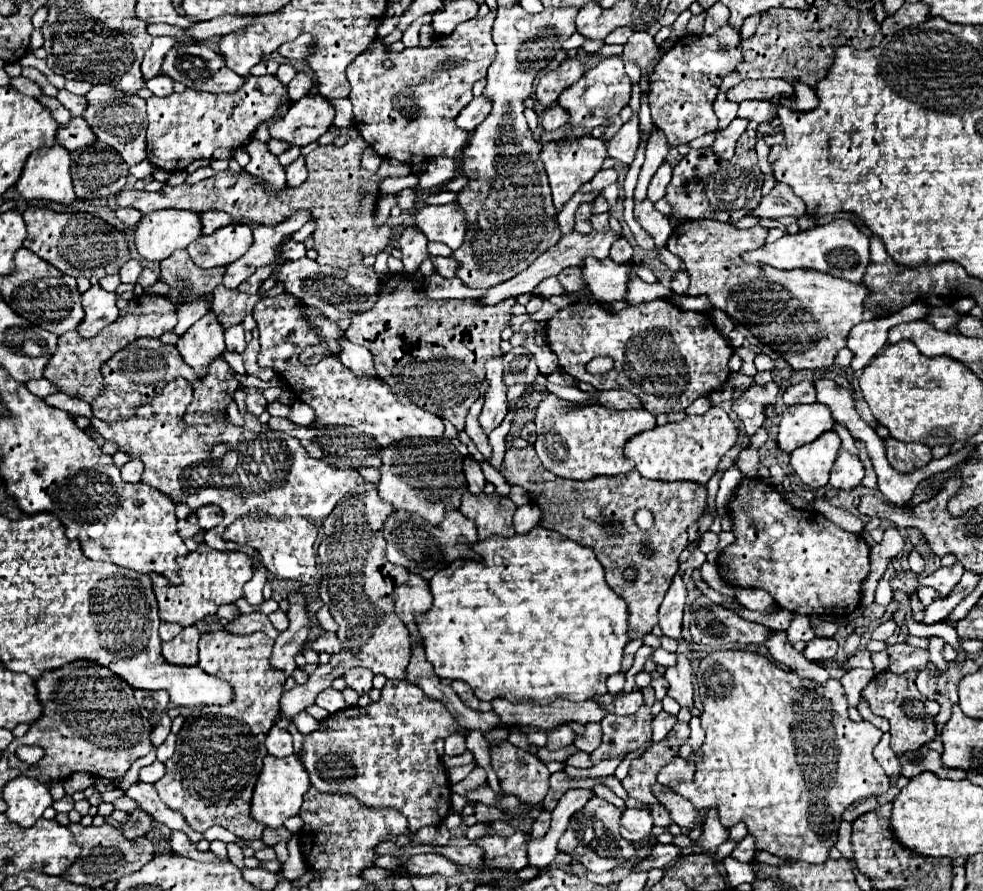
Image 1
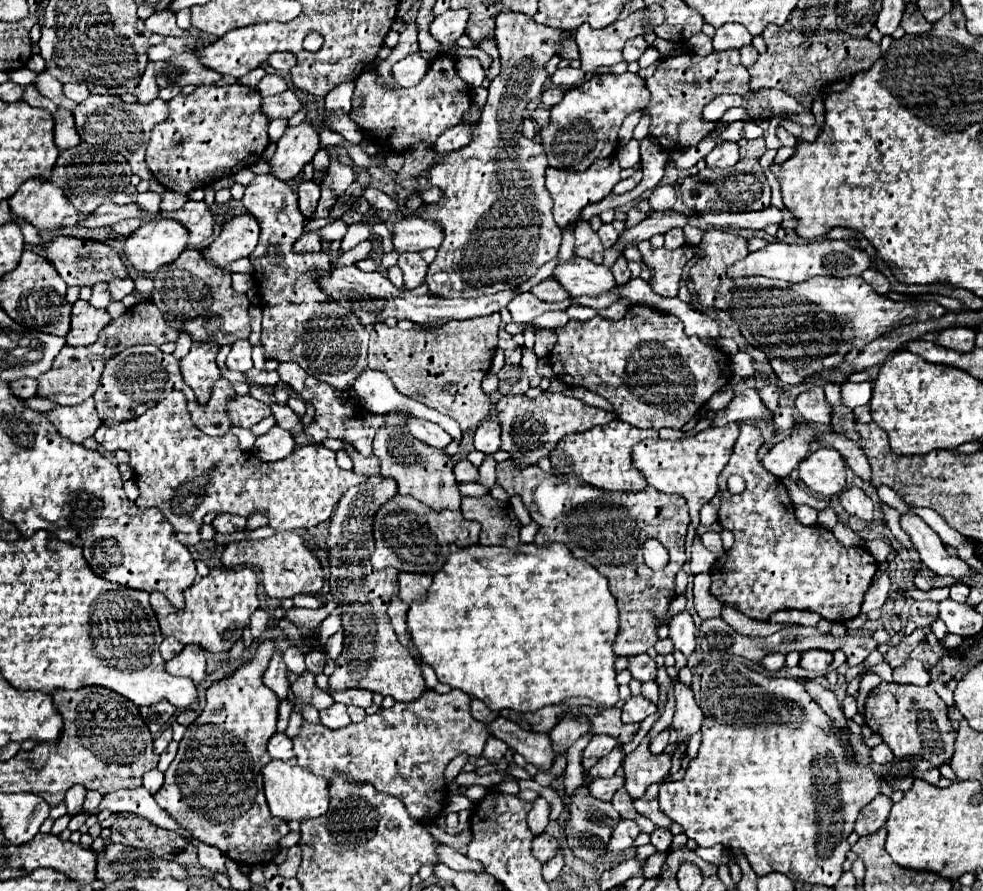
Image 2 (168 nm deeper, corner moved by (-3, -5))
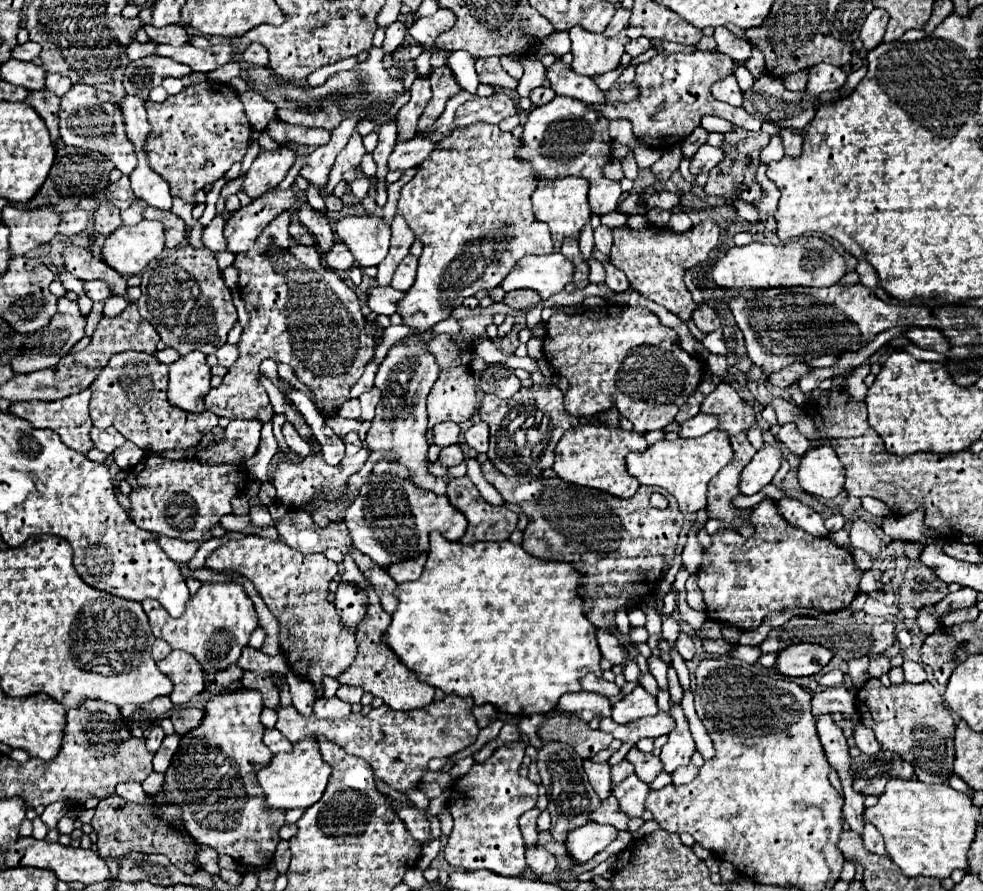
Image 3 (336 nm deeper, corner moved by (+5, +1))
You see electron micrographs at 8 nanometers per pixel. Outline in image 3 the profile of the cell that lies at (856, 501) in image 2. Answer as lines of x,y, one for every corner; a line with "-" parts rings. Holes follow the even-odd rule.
855,522
851,526
851,546
867,552
871,560
877,560
881,554
881,540
875,536
873,528
867,522

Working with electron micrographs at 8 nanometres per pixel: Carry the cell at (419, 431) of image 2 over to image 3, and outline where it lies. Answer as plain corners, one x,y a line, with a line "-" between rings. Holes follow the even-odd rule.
441,422
437,424
437,428
433,428
433,442
437,446
451,446
459,442
459,434
461,428
455,422

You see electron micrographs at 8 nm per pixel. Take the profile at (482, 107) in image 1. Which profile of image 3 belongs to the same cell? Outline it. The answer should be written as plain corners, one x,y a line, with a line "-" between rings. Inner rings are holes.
419,136
407,142
397,142
387,160
387,170
393,172
393,170
409,170
413,166
419,166
429,156
431,148
435,148
435,142

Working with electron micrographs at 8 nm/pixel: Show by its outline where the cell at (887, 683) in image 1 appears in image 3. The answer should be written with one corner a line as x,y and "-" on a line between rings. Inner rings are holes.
867,680
855,696
855,706
861,720
873,728
881,750
891,750
909,762
917,780
925,784
947,784
955,760
955,720
931,682
919,686
903,682
887,688
881,680

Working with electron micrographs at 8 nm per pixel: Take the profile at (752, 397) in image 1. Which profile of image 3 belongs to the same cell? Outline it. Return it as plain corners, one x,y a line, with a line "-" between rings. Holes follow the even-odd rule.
697,414
691,420
687,420
685,424
681,424
681,428
677,430
677,434
681,438
699,438
699,436
711,432
715,426
717,426
717,416

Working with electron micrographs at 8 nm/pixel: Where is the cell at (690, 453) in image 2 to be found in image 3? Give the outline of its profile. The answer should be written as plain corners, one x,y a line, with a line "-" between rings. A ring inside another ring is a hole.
711,430
701,438
677,438
673,442
659,440
641,454
633,452
627,456
627,472
637,478
639,484
661,486
671,492
677,498
679,510
687,514
699,512
707,506
707,486
711,478
717,476
717,472
725,468
731,460
733,450
729,438
721,430

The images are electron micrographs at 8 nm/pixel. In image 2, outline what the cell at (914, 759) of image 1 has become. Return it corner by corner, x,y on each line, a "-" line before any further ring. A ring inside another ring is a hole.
903,756
893,758
889,764
883,764
879,774
885,782
891,784
893,790
909,790
913,786
913,778
921,778
929,784
937,784
941,774
939,768
931,766
927,760
917,756

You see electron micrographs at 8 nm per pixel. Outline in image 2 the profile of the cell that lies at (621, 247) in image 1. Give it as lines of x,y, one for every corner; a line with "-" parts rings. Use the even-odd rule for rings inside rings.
619,256
611,270
613,270
613,276
617,278
619,284
625,284
625,282
631,280
631,272
629,272
629,268
627,268
627,258
625,258
625,256

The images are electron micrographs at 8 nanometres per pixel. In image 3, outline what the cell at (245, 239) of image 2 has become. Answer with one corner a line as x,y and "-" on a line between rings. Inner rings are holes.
291,188
271,190
261,200
253,200
249,206
235,212
225,226
227,250
237,254
253,248
253,242
263,232
263,228
281,212
295,208
295,202
297,194

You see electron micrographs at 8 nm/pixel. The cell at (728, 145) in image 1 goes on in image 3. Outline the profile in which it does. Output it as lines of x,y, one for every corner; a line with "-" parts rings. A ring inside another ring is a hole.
703,144
697,154
691,158
691,174
703,174
715,168
723,160
723,150
713,148
709,144

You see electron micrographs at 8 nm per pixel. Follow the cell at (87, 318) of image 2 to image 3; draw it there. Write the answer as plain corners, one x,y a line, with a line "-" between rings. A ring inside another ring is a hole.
59,298
59,310
57,314
51,318
51,322
41,328
35,330
33,334
27,334
27,342
21,346
21,354
19,358
15,358
11,362
11,368
15,374
27,374
27,372
35,372
41,368
53,368
65,354
69,354
69,350
85,336
85,316
81,316
77,302
71,302
69,298

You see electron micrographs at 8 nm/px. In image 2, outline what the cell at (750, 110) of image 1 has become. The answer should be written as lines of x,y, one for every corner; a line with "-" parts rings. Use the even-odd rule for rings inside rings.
737,120
737,122
731,122
731,124
723,126
721,142
725,142
725,140
735,140
735,142
741,140
743,138
743,126
745,126
743,120

